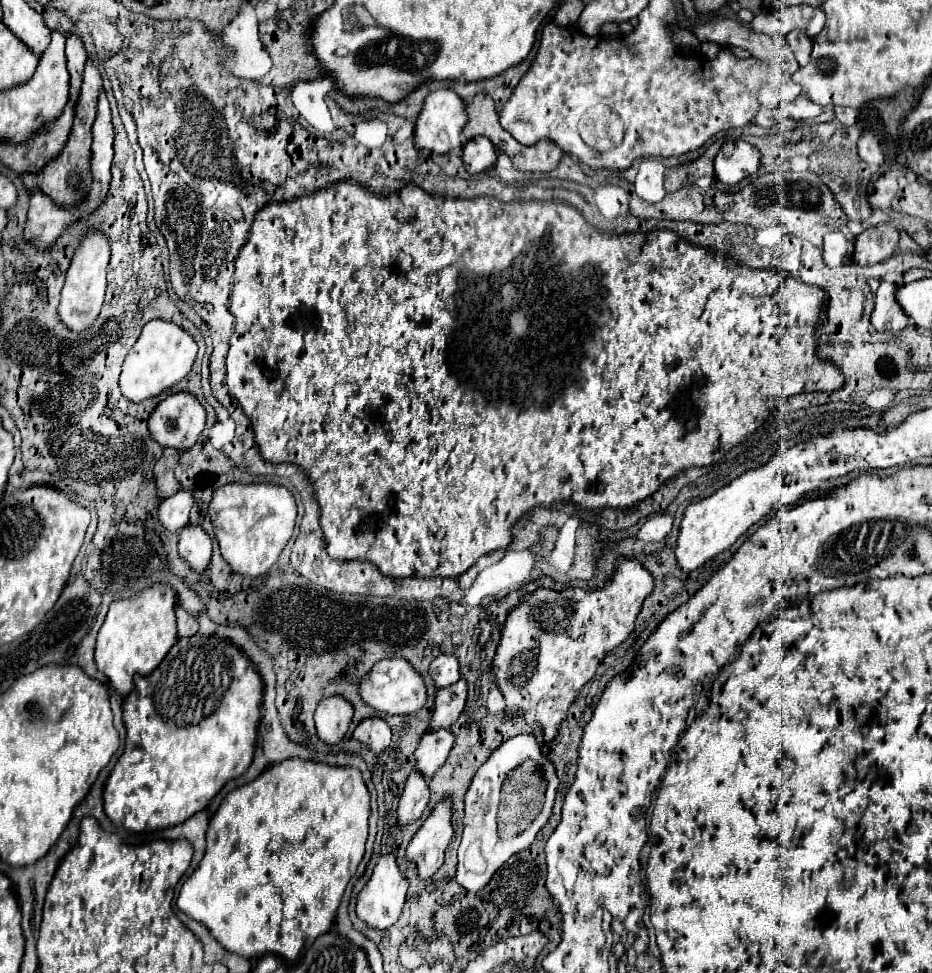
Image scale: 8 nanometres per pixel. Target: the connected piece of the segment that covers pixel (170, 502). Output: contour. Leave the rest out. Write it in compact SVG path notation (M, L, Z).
M178 490L174 496L166 498L158 506L160 522L166 530L178 532L182 526L188 524L188 514L194 504L194 494L190 490Z

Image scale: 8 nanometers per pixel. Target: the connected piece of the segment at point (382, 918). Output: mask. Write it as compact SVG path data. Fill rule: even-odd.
M386 854L378 860L372 878L356 898L356 914L368 926L386 930L390 928L404 906L408 878L400 872L396 856Z

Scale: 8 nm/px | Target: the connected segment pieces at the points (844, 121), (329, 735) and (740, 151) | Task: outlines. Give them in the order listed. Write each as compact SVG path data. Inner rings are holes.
M836 108L836 120L842 124L842 128L848 128L852 124L856 124L856 116L858 112L854 108Z
M338 694L324 698L314 712L314 722L320 740L328 744L340 742L348 730L352 714L354 708L350 706L350 702L346 702L346 698L338 698Z
M744 140L726 142L716 160L714 160L714 174L724 186L734 186L746 176L754 174L760 166L760 152Z

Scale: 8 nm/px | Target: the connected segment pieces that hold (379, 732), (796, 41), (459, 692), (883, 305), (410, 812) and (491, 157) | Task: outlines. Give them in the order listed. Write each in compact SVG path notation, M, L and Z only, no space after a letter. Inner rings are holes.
M364 718L352 736L372 748L376 754L384 752L390 746L390 726L382 718Z
M792 32L792 34L788 36L788 44L790 44L790 48L792 48L798 64L800 64L800 66L806 66L806 64L810 62L812 40L810 40L806 34L802 34L802 32Z
M460 678L456 684L440 688L436 692L436 706L434 706L434 714L430 720L430 728L432 730L442 730L442 728L450 728L460 714L464 712L464 704L466 704L466 680Z
M880 282L876 294L874 294L874 312L872 312L872 326L880 332L884 330L902 330L908 326L908 318L904 314L904 310L898 306L898 302L894 300L898 286L892 282Z
M418 770L410 772L404 794L398 804L398 822L410 824L410 822L418 820L424 814L428 800L430 800L430 790L428 790L426 778Z
M482 136L466 142L466 146L462 148L462 160L470 174L480 174L494 168L496 158L496 148L492 146L492 142L488 142L488 138Z

